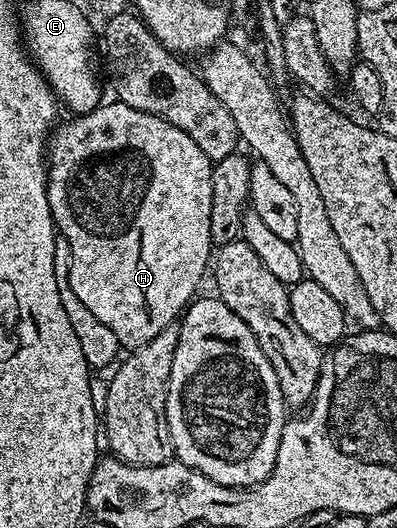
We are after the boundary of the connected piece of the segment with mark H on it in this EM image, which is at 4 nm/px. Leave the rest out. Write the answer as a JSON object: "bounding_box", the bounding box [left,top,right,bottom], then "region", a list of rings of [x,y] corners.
{"bounding_box":[46,99,214,351],"region":[[[112,99],[112,100],[109,100],[109,101],[110,101],[110,103],[109,103],[109,105],[108,105],[108,102],[107,102],[107,103],[101,103],[101,105],[100,105],[100,106],[99,106],[99,107],[97,107],[97,109],[92,109],[92,110],[91,110],[91,111],[89,111],[89,113],[82,113],[82,114],[79,114],[79,115],[76,115],[76,116],[73,116],[73,117],[72,117],[72,118],[71,118],[71,119],[72,119],[72,120],[73,120],[73,121],[68,121],[68,122],[66,122],[66,123],[65,123],[65,125],[63,125],[63,123],[60,123],[60,124],[57,124],[57,125],[56,125],[56,126],[55,126],[55,128],[53,128],[53,130],[52,130],[52,132],[51,132],[51,134],[50,134],[50,136],[49,136],[49,137],[48,137],[48,138],[47,138],[47,141],[46,141],[46,184],[47,184],[47,186],[48,186],[48,202],[49,202],[49,203],[50,203],[50,211],[51,211],[51,212],[52,212],[52,222],[53,222],[53,223],[55,223],[55,225],[56,225],[56,227],[57,227],[57,230],[58,230],[58,233],[59,233],[59,236],[62,236],[62,237],[64,237],[64,238],[65,238],[65,239],[66,239],[66,243],[70,243],[70,255],[71,255],[71,256],[72,256],[72,257],[71,257],[71,258],[70,258],[70,260],[69,260],[69,261],[68,261],[68,266],[69,266],[69,267],[70,267],[70,287],[74,287],[74,295],[78,295],[78,299],[82,299],[82,304],[84,304],[84,306],[85,306],[85,307],[87,307],[87,308],[88,308],[88,309],[89,309],[89,311],[90,311],[90,312],[92,312],[92,313],[93,313],[93,315],[94,315],[94,319],[98,319],[98,320],[99,320],[99,321],[101,321],[101,322],[102,322],[102,323],[106,323],[106,327],[110,327],[110,331],[114,331],[114,335],[118,335],[118,343],[119,343],[119,344],[120,344],[120,346],[122,346],[122,347],[123,347],[123,348],[124,348],[124,349],[125,349],[125,350],[128,350],[128,351],[131,351],[131,350],[133,350],[133,349],[141,349],[141,348],[142,348],[142,347],[143,347],[143,346],[144,346],[144,345],[145,345],[145,344],[146,344],[146,343],[150,343],[150,339],[154,339],[154,338],[155,338],[155,337],[157,337],[157,335],[158,335],[158,334],[160,334],[160,333],[161,333],[161,332],[162,332],[162,330],[164,330],[164,329],[167,329],[167,328],[169,328],[169,326],[171,326],[171,325],[172,325],[172,324],[173,324],[173,322],[175,322],[175,321],[176,321],[176,320],[177,320],[177,318],[179,318],[179,317],[180,317],[180,316],[181,316],[181,314],[183,314],[183,312],[184,312],[184,310],[185,310],[185,309],[187,309],[187,308],[188,308],[188,306],[189,306],[189,304],[190,304],[190,302],[191,302],[191,301],[192,301],[192,300],[193,300],[193,298],[195,298],[195,297],[196,297],[196,296],[197,296],[197,293],[198,293],[198,290],[196,290],[196,288],[198,288],[198,287],[199,287],[199,285],[200,285],[200,280],[202,280],[202,279],[203,279],[203,277],[204,277],[204,268],[206,268],[206,267],[207,267],[207,265],[208,265],[208,268],[209,268],[209,265],[210,265],[210,258],[211,258],[211,257],[212,257],[212,256],[213,256],[213,253],[214,253],[214,246],[213,246],[213,243],[212,243],[212,240],[211,240],[211,239],[210,239],[210,203],[211,203],[211,202],[212,202],[212,166],[213,166],[213,164],[214,164],[214,162],[212,162],[212,161],[211,161],[211,160],[210,160],[210,159],[209,159],[209,157],[207,157],[207,156],[206,156],[206,155],[202,155],[202,150],[200,150],[200,149],[199,149],[199,148],[198,148],[198,143],[194,143],[194,139],[190,139],[190,135],[186,135],[186,131],[178,131],[178,127],[174,127],[174,123],[166,123],[166,119],[162,119],[162,118],[161,118],[161,117],[159,117],[159,116],[158,116],[158,115],[150,115],[150,114],[149,114],[149,113],[143,113],[143,112],[142,112],[142,111],[138,111],[138,110],[137,110],[137,109],[135,109],[135,108],[134,108],[134,107],[126,107],[126,103],[122,103],[122,102],[121,102],[121,101],[118,101],[118,100],[115,100],[115,99]]]}

